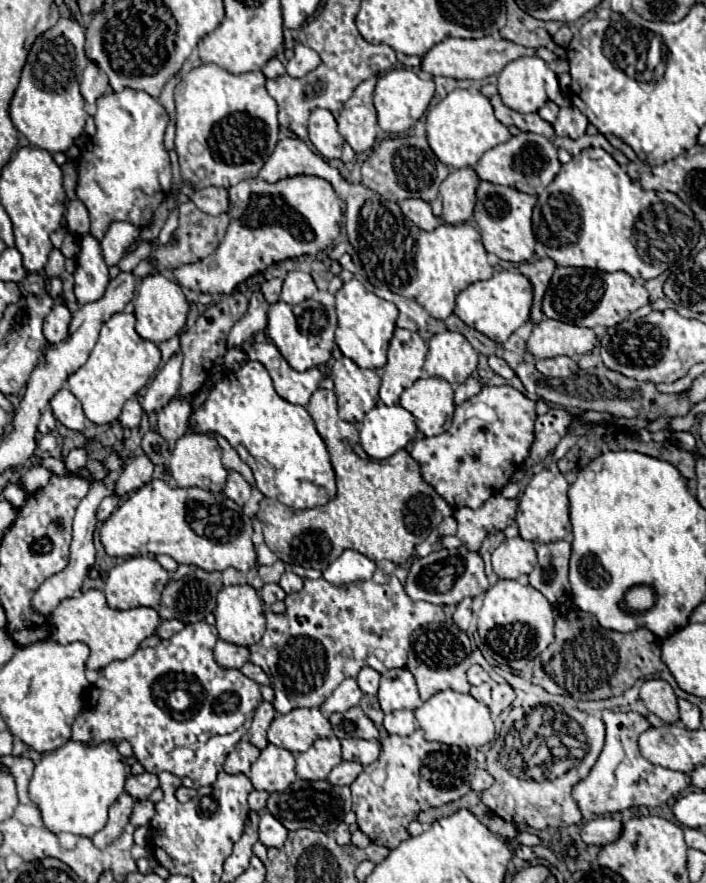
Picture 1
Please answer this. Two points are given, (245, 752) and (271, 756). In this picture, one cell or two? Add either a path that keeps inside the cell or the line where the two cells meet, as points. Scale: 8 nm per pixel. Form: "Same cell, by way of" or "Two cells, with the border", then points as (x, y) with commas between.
Two cells, with the border (250, 777), (251, 766), (259, 759), (260, 750)

